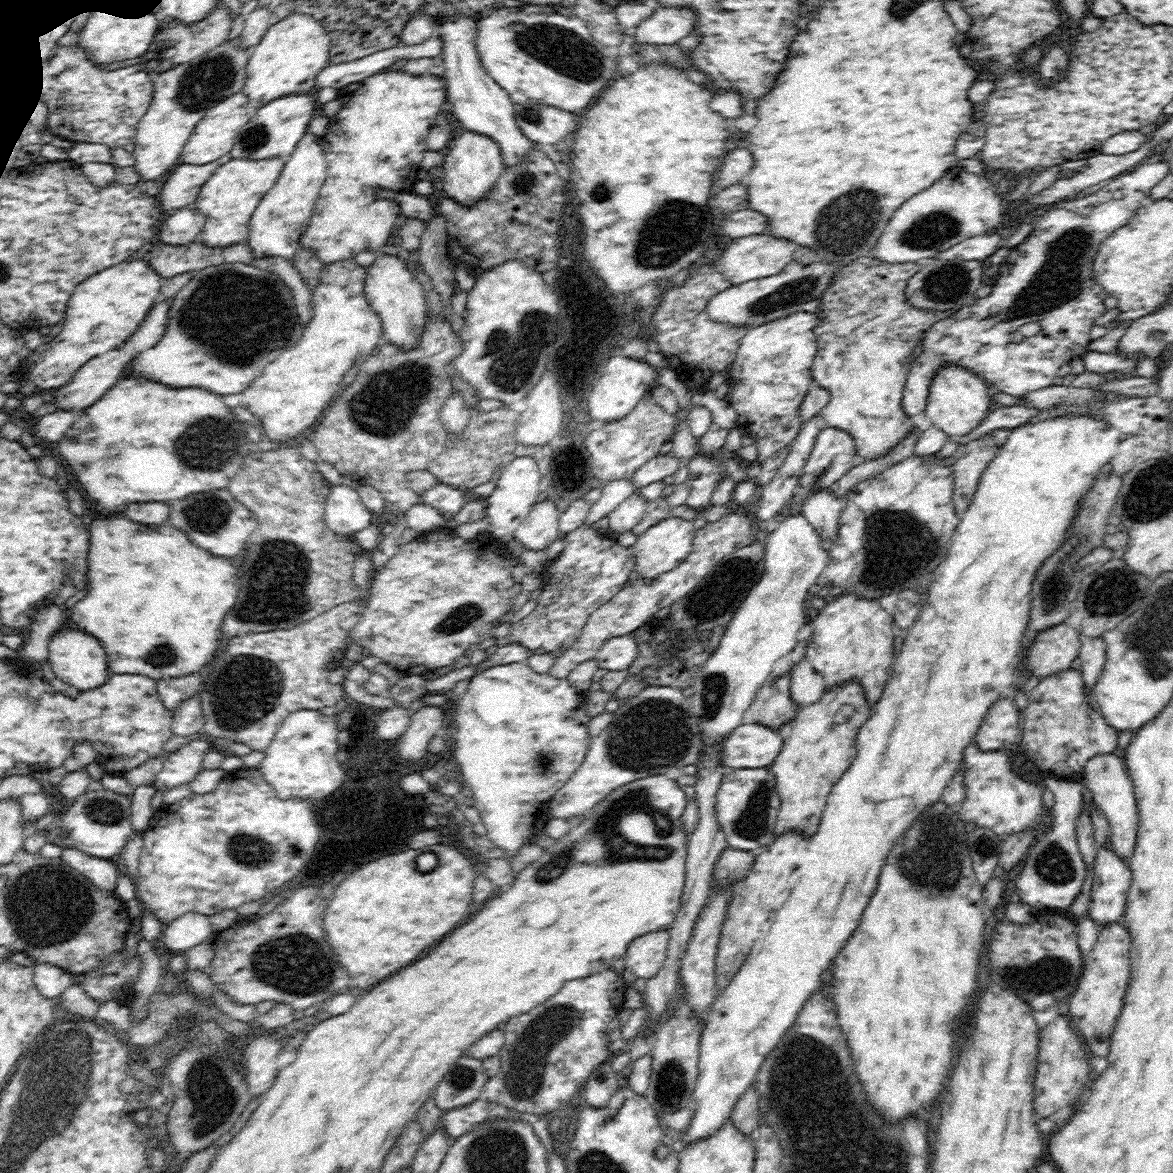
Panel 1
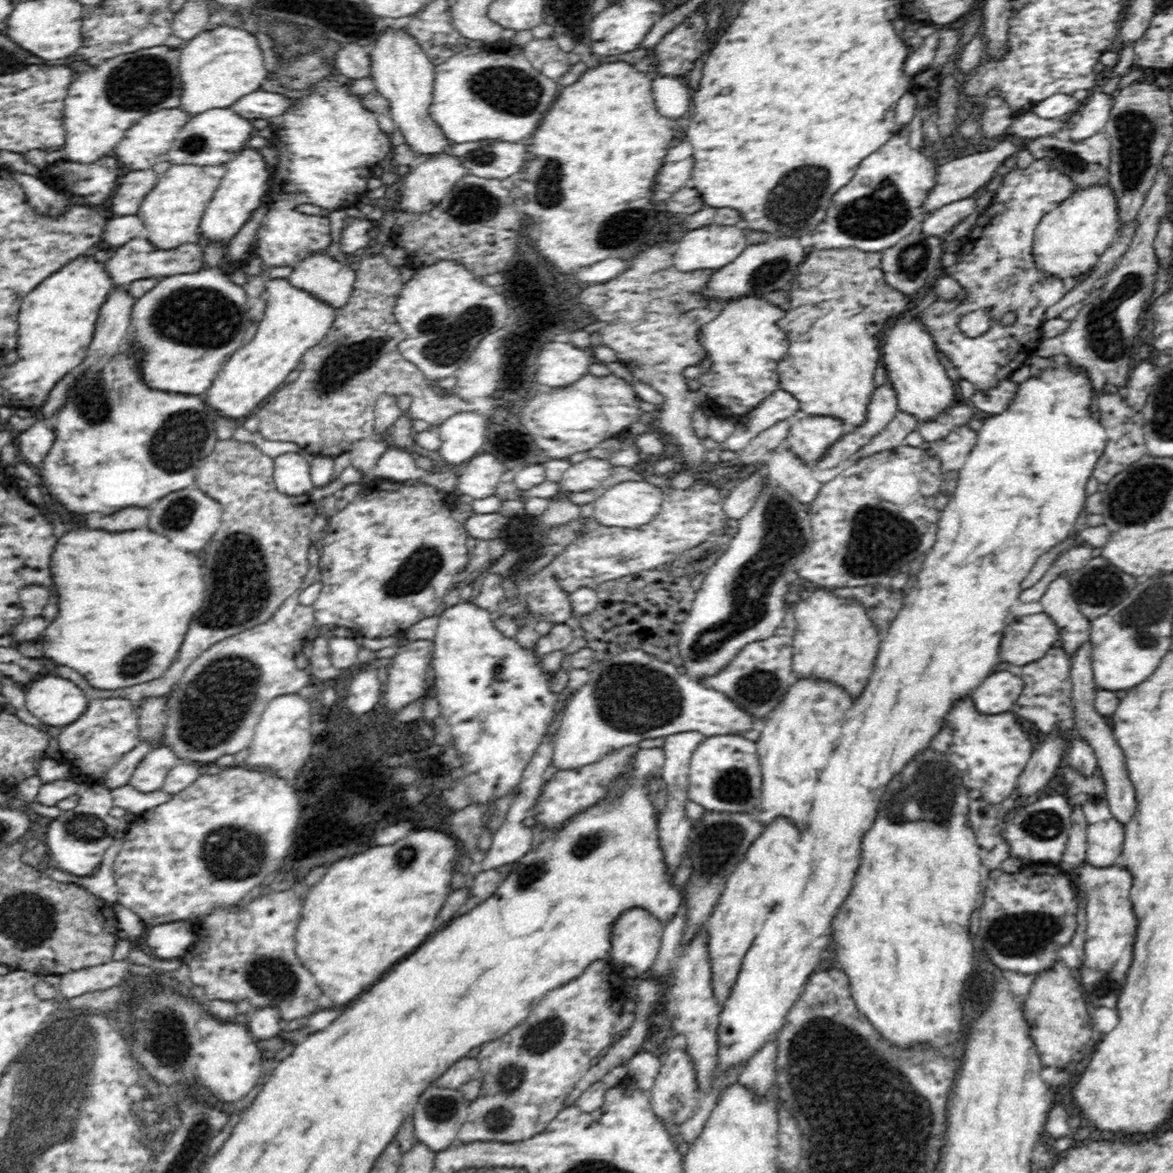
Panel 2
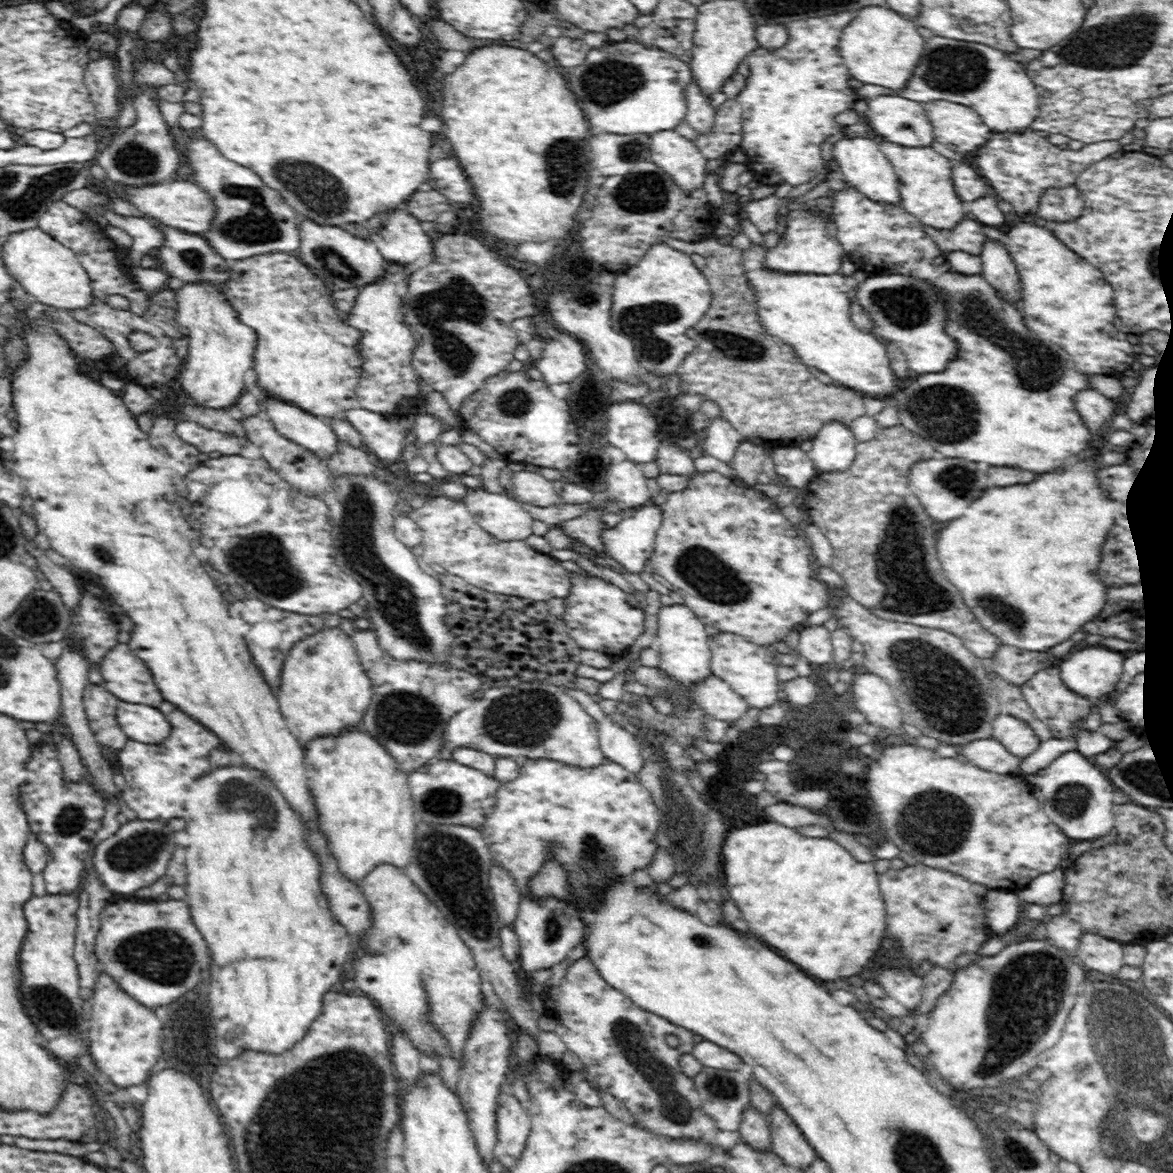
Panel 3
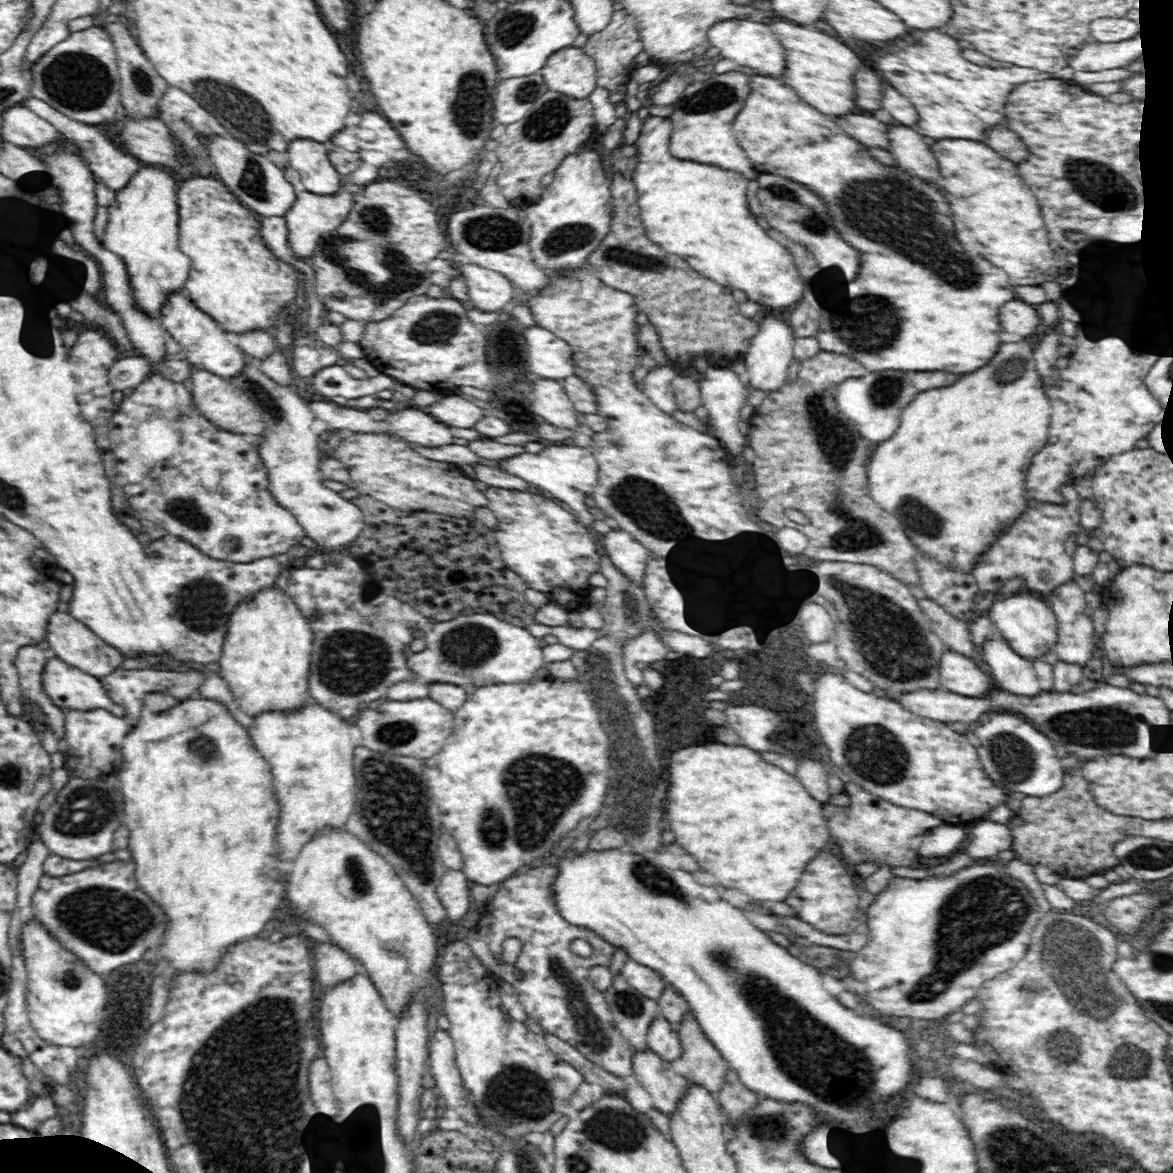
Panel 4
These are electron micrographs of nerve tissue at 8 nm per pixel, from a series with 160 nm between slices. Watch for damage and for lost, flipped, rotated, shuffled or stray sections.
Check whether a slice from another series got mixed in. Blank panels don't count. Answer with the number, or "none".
none

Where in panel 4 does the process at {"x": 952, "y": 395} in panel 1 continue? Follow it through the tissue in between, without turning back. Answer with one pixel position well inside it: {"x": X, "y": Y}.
{"x": 143, "y": 225}

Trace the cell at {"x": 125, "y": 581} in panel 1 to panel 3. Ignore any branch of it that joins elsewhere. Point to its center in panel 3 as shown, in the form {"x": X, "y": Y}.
{"x": 1025, "y": 557}

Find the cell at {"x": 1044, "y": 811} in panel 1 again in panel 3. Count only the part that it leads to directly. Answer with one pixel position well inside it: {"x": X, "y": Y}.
{"x": 157, "y": 780}

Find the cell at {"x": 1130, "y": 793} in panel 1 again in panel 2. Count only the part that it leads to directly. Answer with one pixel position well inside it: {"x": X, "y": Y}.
{"x": 1120, "y": 796}

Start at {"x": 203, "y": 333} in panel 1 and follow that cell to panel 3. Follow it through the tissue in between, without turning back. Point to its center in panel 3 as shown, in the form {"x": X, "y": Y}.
{"x": 905, "y": 310}

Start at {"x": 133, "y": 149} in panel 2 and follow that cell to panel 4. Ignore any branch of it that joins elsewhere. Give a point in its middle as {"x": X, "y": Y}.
{"x": 856, "y": 18}

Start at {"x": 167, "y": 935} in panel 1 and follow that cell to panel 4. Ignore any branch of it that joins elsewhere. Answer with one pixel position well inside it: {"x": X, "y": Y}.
{"x": 942, "y": 842}

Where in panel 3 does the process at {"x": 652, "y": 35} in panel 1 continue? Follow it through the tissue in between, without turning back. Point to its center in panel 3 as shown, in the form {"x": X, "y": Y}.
{"x": 477, "y": 7}

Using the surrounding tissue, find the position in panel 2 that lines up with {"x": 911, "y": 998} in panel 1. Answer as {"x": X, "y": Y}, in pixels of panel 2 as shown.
{"x": 920, "y": 968}

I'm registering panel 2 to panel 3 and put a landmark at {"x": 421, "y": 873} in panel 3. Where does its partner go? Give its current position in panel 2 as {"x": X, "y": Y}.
{"x": 744, "y": 845}

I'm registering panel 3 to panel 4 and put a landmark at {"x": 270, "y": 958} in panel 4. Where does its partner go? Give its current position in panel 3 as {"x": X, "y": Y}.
{"x": 341, "y": 1012}

